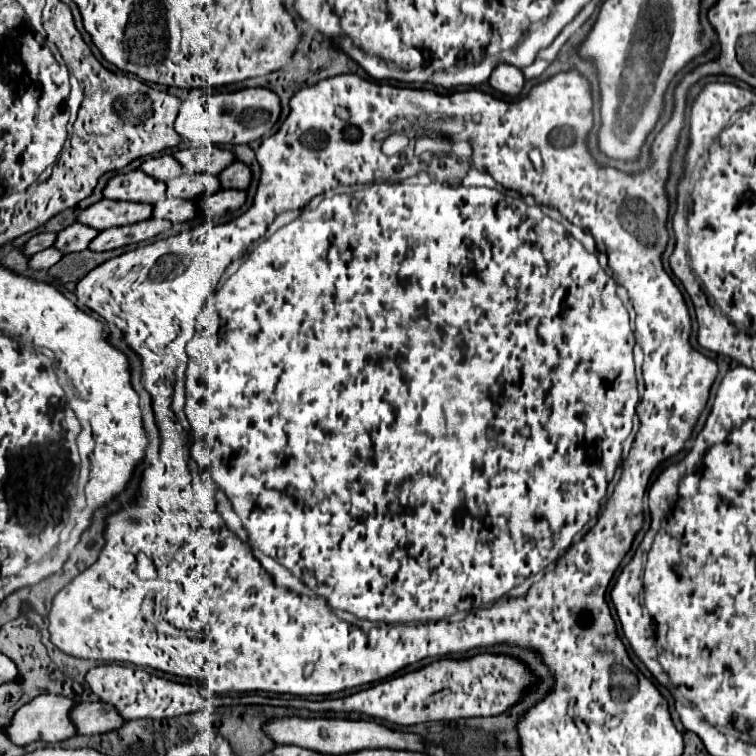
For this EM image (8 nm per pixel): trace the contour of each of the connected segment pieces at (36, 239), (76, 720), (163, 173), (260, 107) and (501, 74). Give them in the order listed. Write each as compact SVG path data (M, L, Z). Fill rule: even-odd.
M44 232L44 234L36 234L36 236L32 236L26 244L24 244L24 248L22 248L22 252L30 258L30 256L34 256L36 252L40 252L40 250L44 250L44 248L50 248L52 246L52 242L54 242L54 234L50 234L50 232Z
M78 702L70 712L70 720L78 734L104 734L124 724L120 714L116 714L116 708L104 702Z
M164 154L164 156L156 156L156 158L146 158L142 164L140 164L140 170L146 172L148 176L156 178L156 180L168 180L168 178L176 178L182 174L180 170L180 164L170 156L170 154Z
M242 88L236 92L204 94L196 100L184 100L180 104L174 128L182 140L180 148L196 148L200 144L248 144L260 140L272 130L280 116L280 100L268 88Z
M500 64L490 76L490 86L506 96L518 96L524 88L524 76L516 66L510 64Z

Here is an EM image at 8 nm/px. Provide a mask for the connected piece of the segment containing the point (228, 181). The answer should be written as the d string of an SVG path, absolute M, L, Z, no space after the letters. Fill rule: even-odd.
M234 160L230 166L226 166L220 174L218 174L220 186L222 188L238 188L238 190L246 190L250 184L250 168L238 160Z

